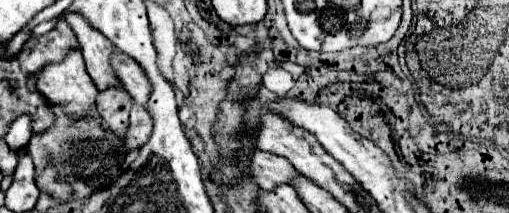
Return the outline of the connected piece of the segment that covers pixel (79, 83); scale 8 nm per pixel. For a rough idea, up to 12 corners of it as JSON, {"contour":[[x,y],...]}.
{"contour":[[80,49],[36,73],[36,87],[72,115],[90,115],[98,89]]}

